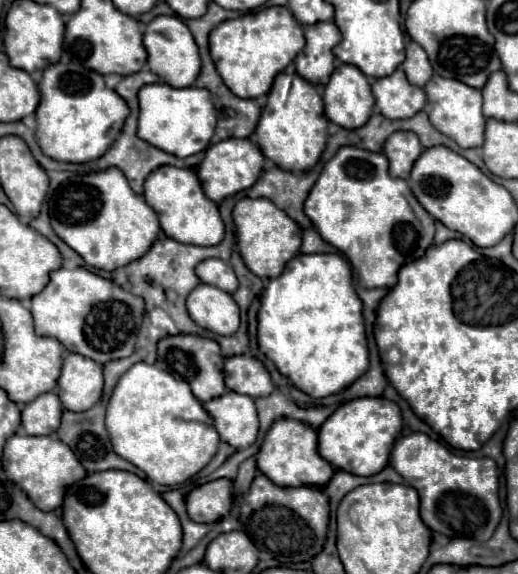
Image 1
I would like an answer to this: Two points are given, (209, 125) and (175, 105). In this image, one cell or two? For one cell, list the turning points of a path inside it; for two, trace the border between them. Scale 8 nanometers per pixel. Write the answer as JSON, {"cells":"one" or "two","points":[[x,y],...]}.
{"cells":"one","points":[[192,121]]}

